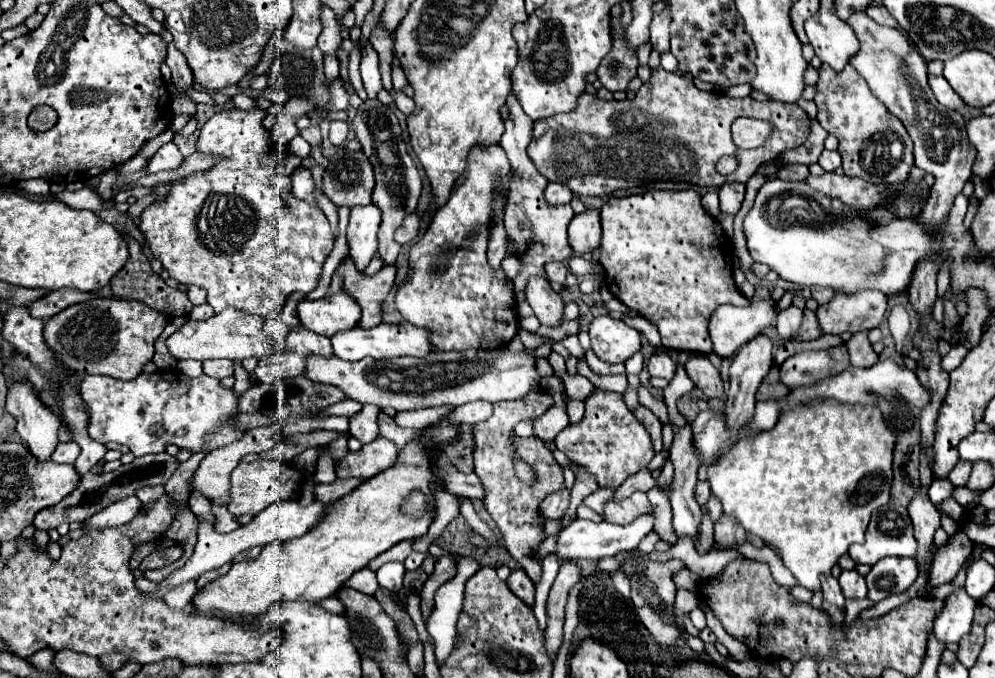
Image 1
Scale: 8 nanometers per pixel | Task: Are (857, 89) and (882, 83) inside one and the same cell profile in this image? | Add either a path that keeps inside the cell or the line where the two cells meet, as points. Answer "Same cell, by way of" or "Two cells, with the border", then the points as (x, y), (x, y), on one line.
Two cells, with the border (850, 64), (865, 79), (871, 93), (881, 101), (887, 108), (887, 111), (901, 120), (907, 133), (913, 140), (914, 157)

